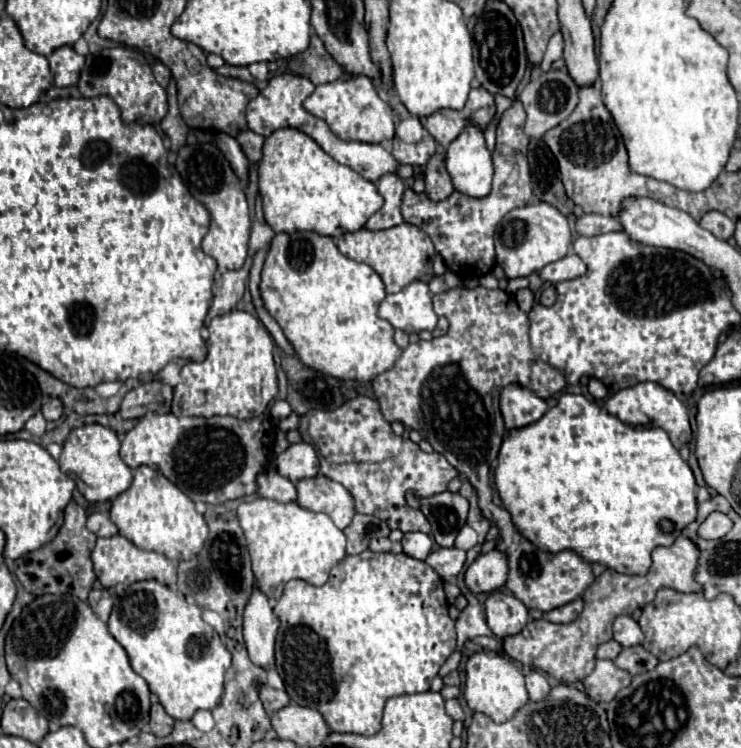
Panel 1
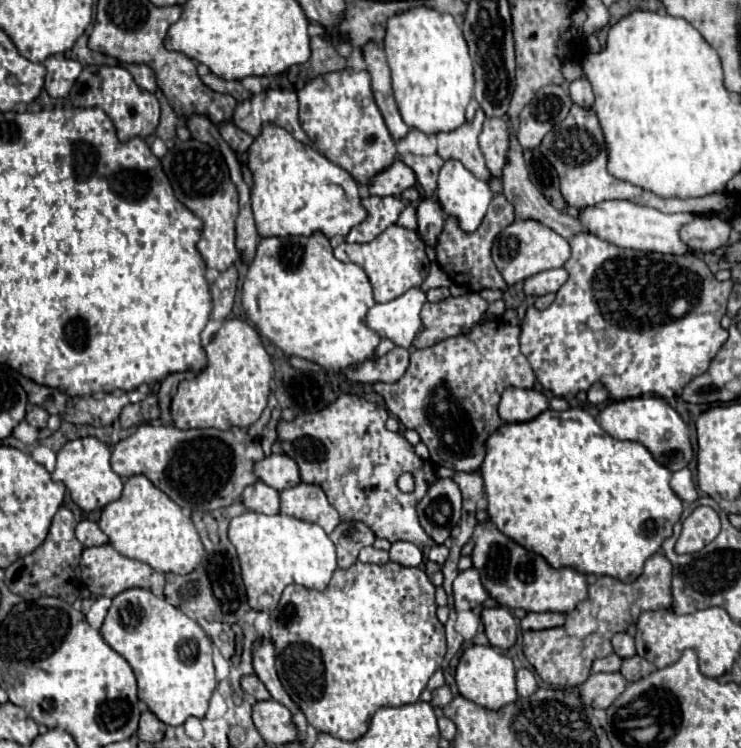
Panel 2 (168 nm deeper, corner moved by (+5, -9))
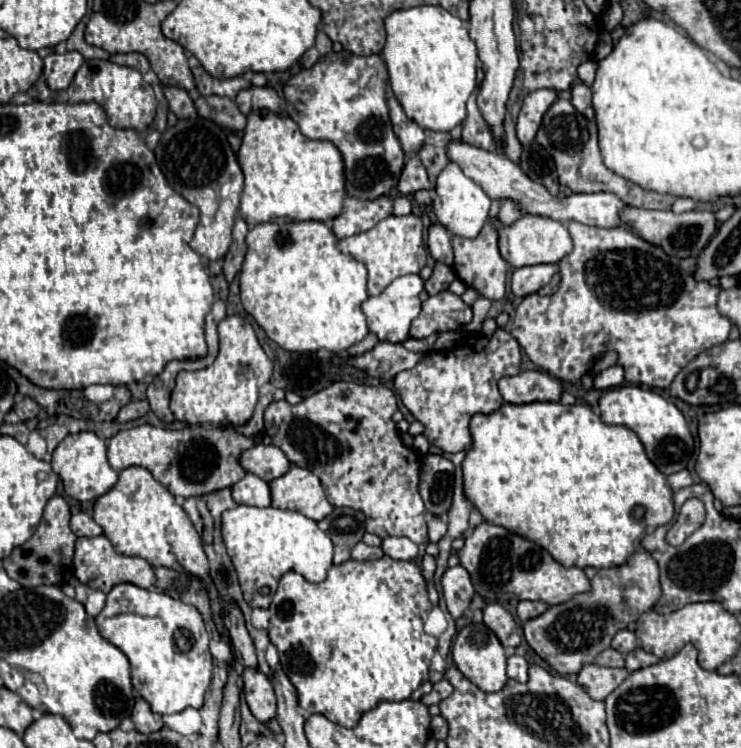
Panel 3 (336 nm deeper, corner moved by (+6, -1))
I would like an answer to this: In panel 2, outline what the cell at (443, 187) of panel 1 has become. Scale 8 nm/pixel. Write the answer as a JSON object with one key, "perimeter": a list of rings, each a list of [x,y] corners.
{"perimeter":[[[425,197],[417,207],[417,223],[419,223],[419,233],[423,235],[427,245],[435,245],[435,239],[443,227],[443,221],[445,221],[445,215],[441,205],[431,197]]]}

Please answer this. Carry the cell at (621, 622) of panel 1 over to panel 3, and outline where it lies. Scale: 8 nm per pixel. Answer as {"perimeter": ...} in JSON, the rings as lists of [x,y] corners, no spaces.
{"perimeter":[[[624,629],[624,631],[618,631],[616,635],[614,635],[614,639],[612,639],[612,647],[614,649],[618,649],[620,653],[630,653],[630,651],[634,651],[636,647],[638,647],[638,641],[636,641],[636,635],[632,633],[632,631],[628,631],[628,629]]]}

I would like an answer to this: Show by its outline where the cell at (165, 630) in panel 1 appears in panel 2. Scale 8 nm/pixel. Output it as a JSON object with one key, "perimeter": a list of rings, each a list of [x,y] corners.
{"perimeter":[[[127,589],[113,599],[113,605],[101,627],[103,639],[131,665],[137,685],[139,699],[165,723],[183,725],[187,717],[205,717],[211,693],[217,687],[215,667],[213,667],[213,643],[207,639],[205,631],[189,619],[183,611],[167,603],[163,597],[155,597],[147,589]]]}

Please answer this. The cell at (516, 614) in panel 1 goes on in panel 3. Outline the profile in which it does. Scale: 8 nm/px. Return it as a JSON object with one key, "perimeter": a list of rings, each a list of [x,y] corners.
{"perimeter":[[[490,603],[484,609],[484,623],[496,633],[496,637],[506,649],[514,649],[520,645],[520,635],[516,633],[516,621],[500,603]]]}

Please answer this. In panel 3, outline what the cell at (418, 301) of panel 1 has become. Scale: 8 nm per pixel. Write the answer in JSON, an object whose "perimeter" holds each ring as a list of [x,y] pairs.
{"perimeter":[[[406,275],[398,277],[398,281],[392,281],[380,295],[368,297],[362,303],[362,311],[368,317],[368,329],[378,337],[378,341],[388,343],[404,343],[408,339],[410,323],[420,315],[420,291],[424,287],[424,281],[420,275]]]}

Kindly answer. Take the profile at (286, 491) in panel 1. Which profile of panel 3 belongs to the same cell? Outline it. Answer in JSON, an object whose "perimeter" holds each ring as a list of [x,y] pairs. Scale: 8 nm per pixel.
{"perimeter":[[[248,473],[238,485],[232,485],[232,499],[244,505],[270,507],[270,487],[264,479]]]}

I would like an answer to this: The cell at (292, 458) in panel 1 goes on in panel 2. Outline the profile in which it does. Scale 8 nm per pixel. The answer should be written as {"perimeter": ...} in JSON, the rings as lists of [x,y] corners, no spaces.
{"perimeter":[[[287,455],[265,457],[255,465],[255,473],[265,485],[277,491],[283,491],[287,487],[295,487],[301,483],[299,465],[295,465],[295,461],[291,461],[291,457]]]}

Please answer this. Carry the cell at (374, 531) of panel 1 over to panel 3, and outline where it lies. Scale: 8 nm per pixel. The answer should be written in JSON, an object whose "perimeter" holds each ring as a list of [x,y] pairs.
{"perimeter":[[[334,507],[334,511],[324,517],[318,527],[332,539],[334,565],[340,565],[350,559],[350,551],[364,535],[364,515],[350,507]]]}

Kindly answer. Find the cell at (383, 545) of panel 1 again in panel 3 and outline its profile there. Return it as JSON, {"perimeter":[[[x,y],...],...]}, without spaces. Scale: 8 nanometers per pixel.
{"perimeter":[[[358,543],[354,549],[352,549],[352,557],[356,559],[356,561],[366,561],[366,559],[380,559],[384,553],[382,553],[382,549],[380,547],[370,547],[370,545],[366,545],[366,543]]]}

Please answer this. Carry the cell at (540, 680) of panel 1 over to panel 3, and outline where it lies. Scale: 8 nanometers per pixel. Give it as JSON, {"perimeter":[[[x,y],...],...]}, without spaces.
{"perimeter":[[[510,655],[508,665],[506,665],[506,675],[510,679],[516,679],[520,683],[528,681],[528,661],[520,655]]]}

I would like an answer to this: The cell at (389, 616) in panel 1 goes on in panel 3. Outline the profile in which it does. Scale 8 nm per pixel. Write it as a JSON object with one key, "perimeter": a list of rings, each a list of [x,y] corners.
{"perimeter":[[[380,557],[376,561],[356,561],[356,559],[348,559],[346,563],[342,565],[334,565],[330,571],[328,571],[328,577],[322,581],[322,583],[310,583],[306,581],[300,573],[294,573],[294,571],[288,571],[280,583],[278,583],[278,591],[274,595],[274,601],[270,605],[270,641],[276,645],[278,653],[280,653],[280,663],[282,663],[282,669],[284,673],[288,675],[290,683],[294,685],[296,693],[298,693],[298,703],[300,707],[304,707],[310,715],[312,713],[320,713],[324,715],[326,719],[342,725],[342,727],[356,727],[356,723],[360,721],[360,717],[374,709],[380,701],[404,701],[404,699],[410,699],[410,695],[422,685],[428,681],[428,667],[430,667],[430,659],[438,647],[438,641],[424,633],[424,619],[428,617],[428,613],[432,611],[432,603],[428,601],[428,591],[426,591],[426,581],[422,577],[422,571],[416,563],[408,563],[408,561],[396,561],[396,559],[390,559],[390,557]]]}

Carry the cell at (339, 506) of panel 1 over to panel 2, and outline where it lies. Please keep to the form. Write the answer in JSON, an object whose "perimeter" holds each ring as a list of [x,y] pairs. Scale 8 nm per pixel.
{"perimeter":[[[299,483],[281,491],[281,513],[301,521],[319,523],[327,533],[331,533],[341,523],[337,509],[331,507],[323,489],[309,483]]]}

